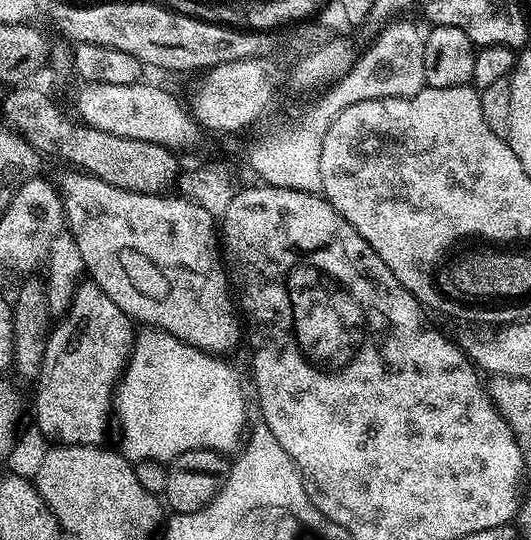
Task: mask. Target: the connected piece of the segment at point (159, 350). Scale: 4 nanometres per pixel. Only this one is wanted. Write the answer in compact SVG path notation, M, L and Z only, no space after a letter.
M139 331L116 389L116 424L122 427L122 455L131 462L169 462L188 450L201 448L233 453L243 443L248 428L246 396L237 374L222 360L225 359L201 352L167 332Z

